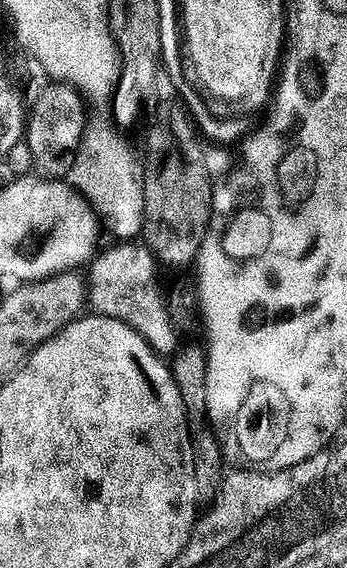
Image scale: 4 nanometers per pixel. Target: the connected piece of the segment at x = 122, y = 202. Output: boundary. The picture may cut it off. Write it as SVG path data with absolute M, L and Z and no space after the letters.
M88 119L83 140L75 152L75 161L69 173L69 183L80 196L86 198L87 203L100 217L108 216L111 219L111 226L119 235L116 237L120 241L131 242L143 230L143 173L137 170L137 156L135 160L135 152L131 149L130 142L119 133L122 131L110 119L107 120Z

